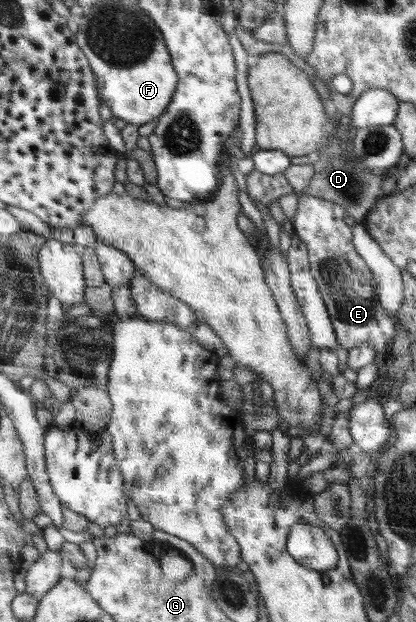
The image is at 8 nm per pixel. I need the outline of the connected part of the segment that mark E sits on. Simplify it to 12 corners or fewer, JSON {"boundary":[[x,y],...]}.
{"boundary":[[301,194],[294,232],[339,345],[386,355],[398,322],[339,203]]}

